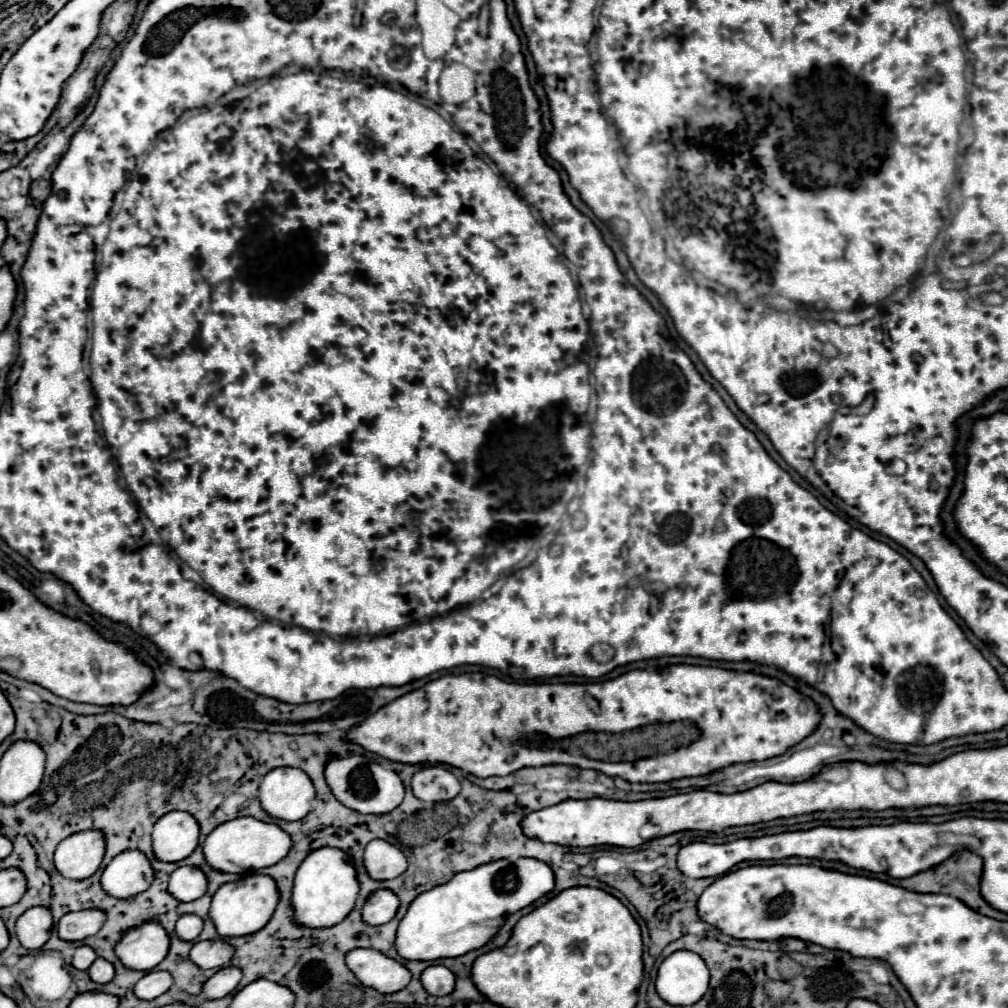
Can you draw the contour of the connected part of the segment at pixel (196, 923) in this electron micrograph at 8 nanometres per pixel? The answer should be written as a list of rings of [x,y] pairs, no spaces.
[[[183,914],[175,926],[175,932],[183,940],[195,940],[201,930],[203,930],[203,920],[199,920],[199,916],[191,916],[191,914]]]

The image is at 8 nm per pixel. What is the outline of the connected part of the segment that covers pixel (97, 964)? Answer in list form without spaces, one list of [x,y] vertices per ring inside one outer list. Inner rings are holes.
[[[97,958],[91,966],[89,966],[89,976],[93,982],[99,982],[99,984],[105,984],[105,982],[111,982],[113,976],[115,976],[115,966],[109,962],[109,960],[103,960],[103,958]]]

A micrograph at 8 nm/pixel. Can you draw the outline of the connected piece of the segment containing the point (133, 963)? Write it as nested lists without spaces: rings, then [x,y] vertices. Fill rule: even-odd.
[[[147,922],[125,932],[115,946],[115,954],[131,970],[153,970],[167,956],[167,948],[167,930],[161,924]]]

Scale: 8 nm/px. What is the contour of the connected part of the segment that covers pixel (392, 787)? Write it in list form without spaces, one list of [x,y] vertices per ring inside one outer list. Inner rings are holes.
[[[349,754],[349,756],[331,756],[325,768],[325,778],[335,794],[335,798],[345,804],[351,810],[357,810],[361,814],[387,814],[393,808],[397,808],[403,802],[405,788],[397,772],[383,768],[381,764],[361,756],[361,754]]]

